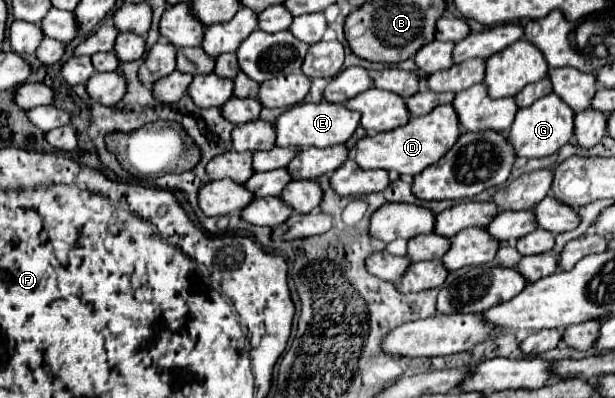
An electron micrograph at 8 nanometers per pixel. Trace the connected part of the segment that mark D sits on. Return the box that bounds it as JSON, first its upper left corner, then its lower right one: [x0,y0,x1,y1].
[356,105,460,175]

